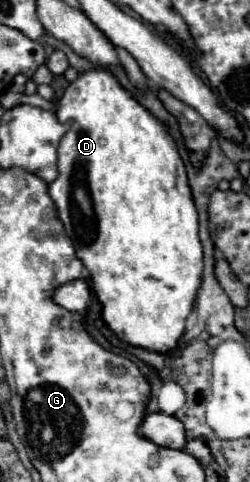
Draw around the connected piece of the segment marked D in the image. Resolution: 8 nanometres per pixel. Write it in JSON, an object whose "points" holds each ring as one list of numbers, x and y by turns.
{"points":[[92,69,88,73,82,73,74,83,70,83,68,89,64,91,62,99,58,101,56,115,58,115,60,123,70,123,70,127,58,145,58,179,48,185,48,193,50,193,52,201,56,203,58,219,62,221,66,235,74,243,76,257,82,261,84,269,90,275,92,291,102,305,102,321,110,327,110,331,118,339,126,339,134,347,150,349,154,353,168,353,170,349,174,349,174,345,178,345,178,341,186,329,186,319,192,313,198,289,202,285,202,271,204,271,202,245,198,239,198,213,196,213,192,193,188,187,186,169,178,155,174,139,168,135,166,127,158,119,154,119,152,113,148,113,142,105,138,105,136,99,132,97,132,93,124,91,118,85,118,81,112,77,112,73,106,69]]}

